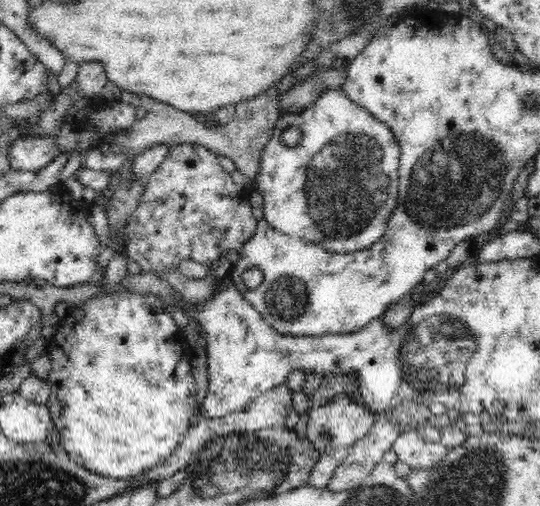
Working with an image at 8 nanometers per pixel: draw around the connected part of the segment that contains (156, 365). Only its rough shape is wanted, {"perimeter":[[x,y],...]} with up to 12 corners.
{"perimeter":[[153,294],[69,308],[48,408],[128,482],[197,408],[193,346]]}

